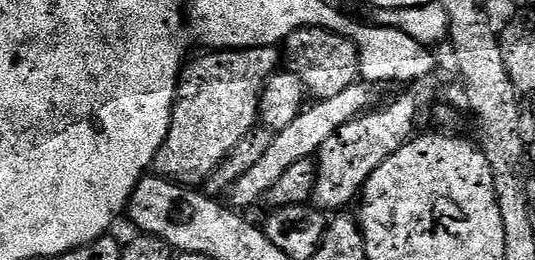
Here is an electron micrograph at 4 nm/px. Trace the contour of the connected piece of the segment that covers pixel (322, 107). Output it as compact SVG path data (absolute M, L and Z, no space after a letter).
M355 84L351 88L343 88L339 96L322 98L306 105L301 115L291 120L291 124L287 124L287 128L274 133L271 148L267 148L267 153L259 159L259 164L243 172L243 176L239 176L239 180L233 183L231 195L233 194L234 203L232 202L232 205L245 208L241 206L253 206L257 201L260 203L265 193L279 181L279 176L283 176L283 172L291 168L291 164L299 164L299 160L313 158L317 151L323 148L323 144L327 144L328 138L335 136L335 132L343 128L343 124L347 124L352 118L361 117L374 105L371 91L373 90L368 85Z

